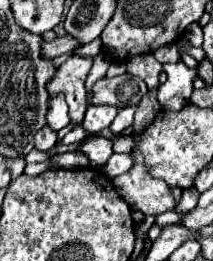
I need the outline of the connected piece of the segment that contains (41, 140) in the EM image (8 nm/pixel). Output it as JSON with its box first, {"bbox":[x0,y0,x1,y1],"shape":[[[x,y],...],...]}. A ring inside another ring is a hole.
{"bbox":[34,126,58,152],"shape":[[[48,126],[40,128],[40,130],[36,132],[36,136],[34,136],[34,148],[44,150],[44,152],[48,152],[50,148],[54,148],[54,146],[56,146],[56,142],[58,142],[56,132],[52,132]]]}

